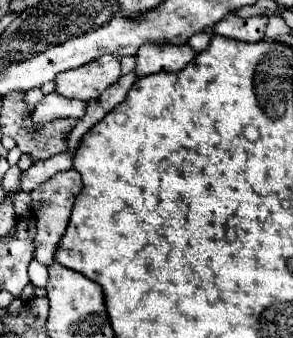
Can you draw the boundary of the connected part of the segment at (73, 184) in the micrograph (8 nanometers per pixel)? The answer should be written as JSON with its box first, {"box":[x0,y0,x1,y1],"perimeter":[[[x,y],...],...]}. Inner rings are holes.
{"box":[31,169,81,265],"perimeter":[[[75,169],[57,173],[55,177],[51,177],[51,181],[47,181],[47,185],[41,185],[39,189],[35,189],[35,193],[31,193],[33,199],[33,213],[35,213],[35,221],[37,221],[37,237],[35,237],[35,259],[51,265],[53,263],[53,255],[57,249],[57,243],[61,241],[67,225],[69,225],[69,217],[71,217],[71,209],[75,203],[75,197],[81,191],[81,177],[77,175]]]}

